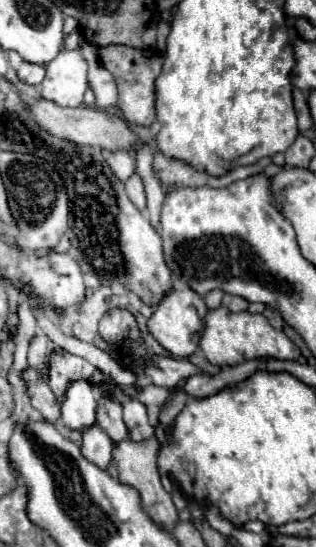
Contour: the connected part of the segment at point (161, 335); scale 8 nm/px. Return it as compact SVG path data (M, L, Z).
M173 289L171 293L163 295L159 305L155 307L153 315L147 321L149 333L173 355L173 357L189 357L195 353L199 345L199 331L203 329L203 319L201 319L201 307L207 307L203 297L195 293L193 289Z

